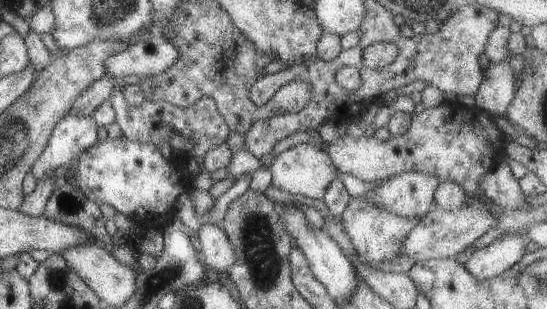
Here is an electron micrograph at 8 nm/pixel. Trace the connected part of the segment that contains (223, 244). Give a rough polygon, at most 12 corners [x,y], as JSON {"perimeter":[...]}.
{"perimeter":[[221,225],[198,229],[200,256],[213,271],[226,272],[233,248]]}

